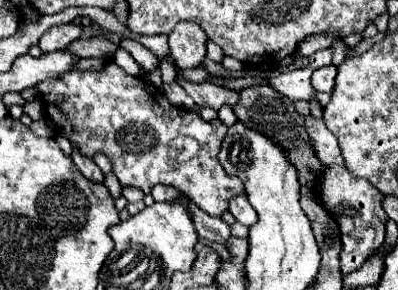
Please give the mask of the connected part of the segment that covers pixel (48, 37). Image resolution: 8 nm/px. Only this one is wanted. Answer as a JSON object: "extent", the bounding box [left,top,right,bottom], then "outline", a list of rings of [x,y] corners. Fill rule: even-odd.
{"extent":[39,22,81,52],"outline":[[[69,22],[69,24],[61,24],[61,26],[53,26],[49,28],[41,40],[39,40],[39,48],[41,52],[55,52],[55,50],[65,50],[71,42],[75,42],[81,36],[81,26]]]}

